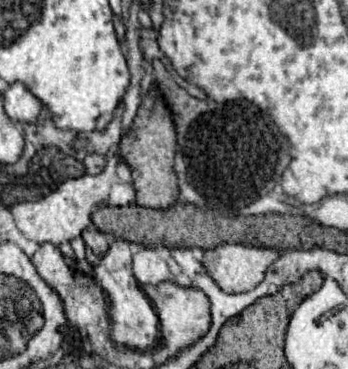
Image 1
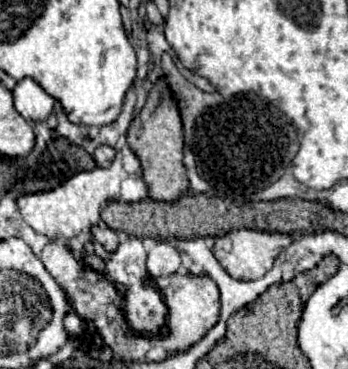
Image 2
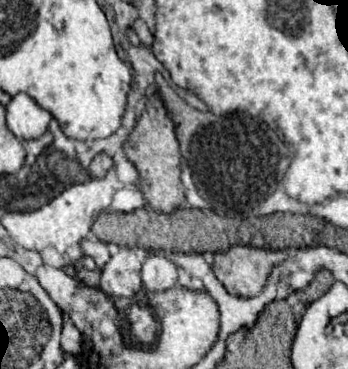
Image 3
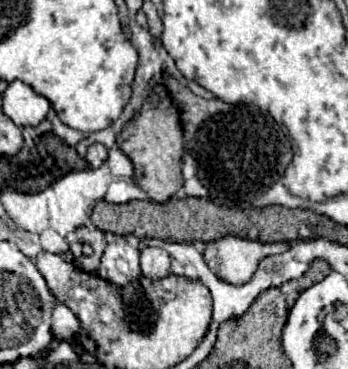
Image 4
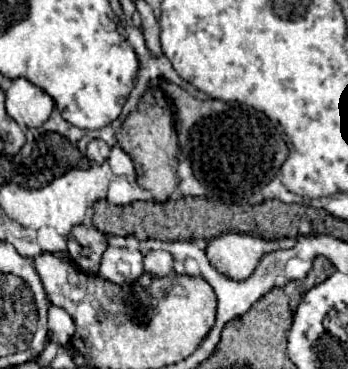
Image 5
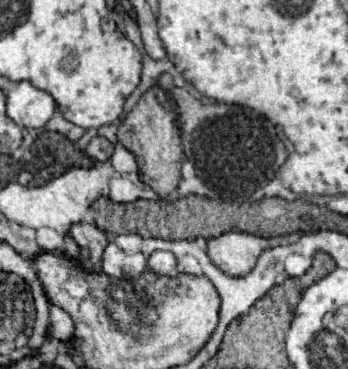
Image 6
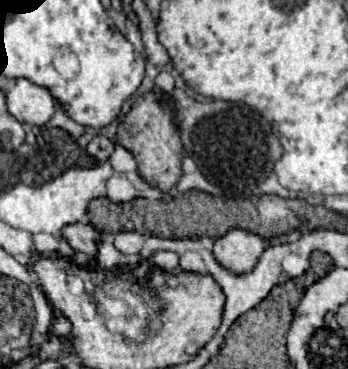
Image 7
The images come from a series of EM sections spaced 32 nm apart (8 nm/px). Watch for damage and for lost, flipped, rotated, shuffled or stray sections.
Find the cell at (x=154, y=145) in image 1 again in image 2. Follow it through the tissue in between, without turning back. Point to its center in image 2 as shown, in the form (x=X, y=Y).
(x=156, y=136)

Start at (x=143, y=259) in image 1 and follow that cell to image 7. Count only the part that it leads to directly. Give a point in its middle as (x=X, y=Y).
(x=167, y=262)

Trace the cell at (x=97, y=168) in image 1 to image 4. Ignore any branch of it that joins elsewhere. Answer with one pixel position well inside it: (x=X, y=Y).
(x=97, y=154)

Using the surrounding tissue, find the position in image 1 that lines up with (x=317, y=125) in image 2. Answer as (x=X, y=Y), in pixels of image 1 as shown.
(x=308, y=135)

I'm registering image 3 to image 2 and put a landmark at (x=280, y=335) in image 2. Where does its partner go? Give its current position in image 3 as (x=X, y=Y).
(x=275, y=355)

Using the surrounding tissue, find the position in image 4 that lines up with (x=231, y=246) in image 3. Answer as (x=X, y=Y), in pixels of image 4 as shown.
(x=223, y=237)

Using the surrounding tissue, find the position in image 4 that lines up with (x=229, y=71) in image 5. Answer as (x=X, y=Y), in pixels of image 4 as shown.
(x=231, y=73)

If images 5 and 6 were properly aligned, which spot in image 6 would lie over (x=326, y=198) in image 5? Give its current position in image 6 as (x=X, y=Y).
(x=327, y=197)

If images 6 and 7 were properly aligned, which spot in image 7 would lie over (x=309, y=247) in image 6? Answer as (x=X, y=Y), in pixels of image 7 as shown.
(x=306, y=249)

